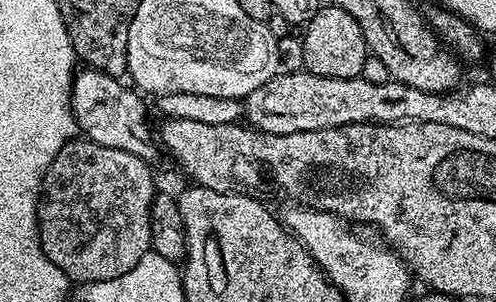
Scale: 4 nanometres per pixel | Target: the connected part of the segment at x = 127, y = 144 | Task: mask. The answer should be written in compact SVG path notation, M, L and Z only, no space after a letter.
M84 68L75 73L71 88L71 104L79 131L94 143L128 150L128 154L136 154L136 158L154 162L158 152L160 156L155 125L154 128L150 125L146 104L141 100L143 97L133 87L125 88L122 83L124 82L119 77L106 75L91 68Z

